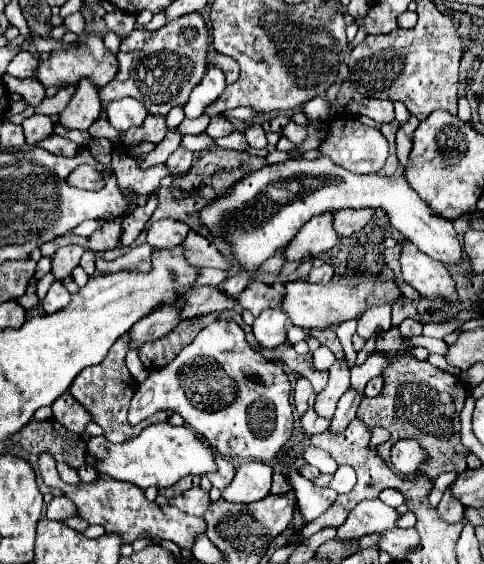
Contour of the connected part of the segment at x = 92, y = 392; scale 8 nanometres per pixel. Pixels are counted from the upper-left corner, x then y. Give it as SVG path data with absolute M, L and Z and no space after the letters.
M123 334L115 344L113 350L109 350L109 354L105 356L105 360L101 362L101 366L89 366L89 370L81 370L81 374L77 374L77 378L73 380L73 386L69 388L69 392L73 394L73 398L85 406L85 410L91 414L93 422L97 422L103 430L105 430L105 438L109 442L125 442L131 436L137 436L143 428L151 426L151 424L159 424L165 422L168 415L166 411L159 411L153 414L151 418L139 422L137 426L131 426L127 422L127 410L129 410L129 402L137 390L137 382L135 378L129 374L127 366L125 366L125 354L129 350L129 334Z

